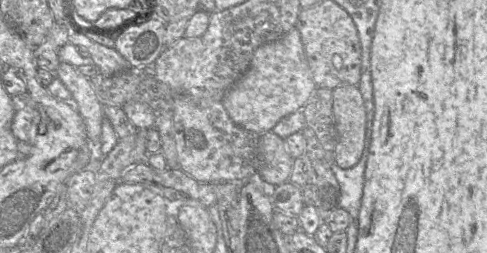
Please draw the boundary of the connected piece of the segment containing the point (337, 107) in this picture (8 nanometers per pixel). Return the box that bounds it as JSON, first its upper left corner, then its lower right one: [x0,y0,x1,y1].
[332,85,366,169]

